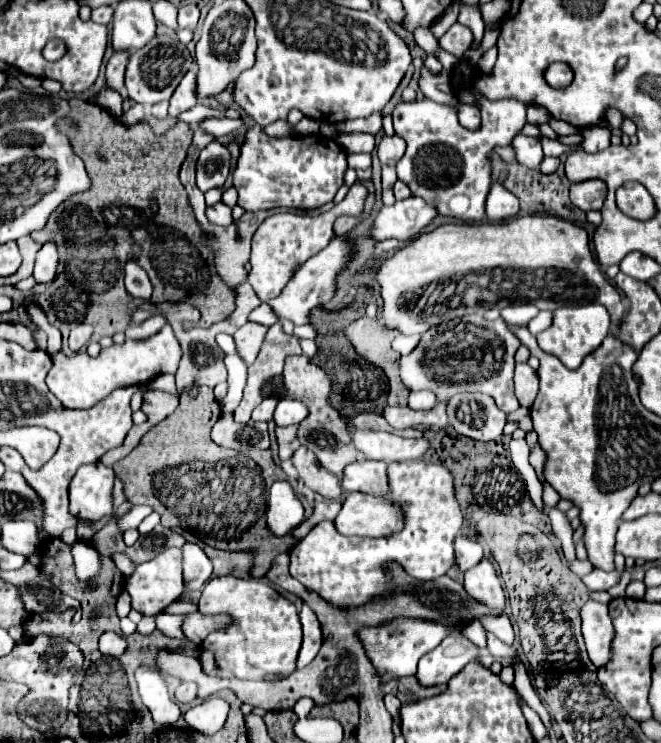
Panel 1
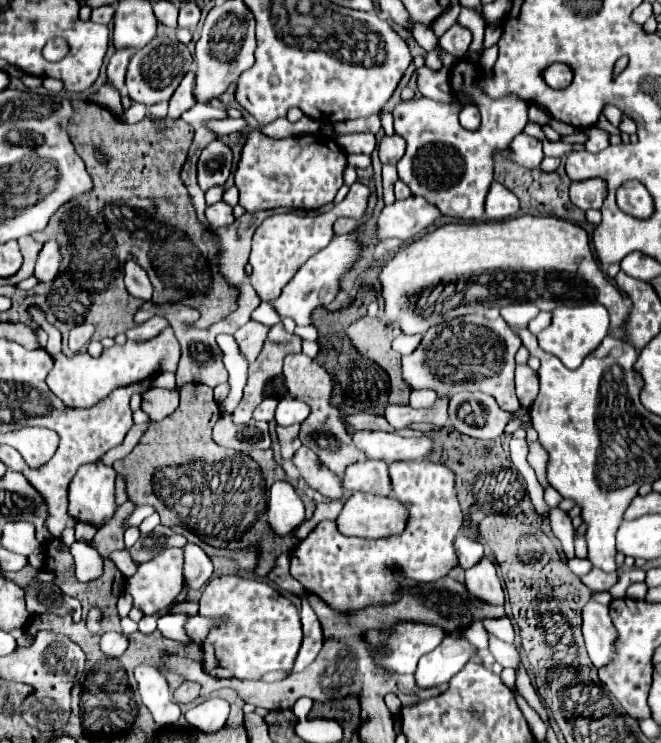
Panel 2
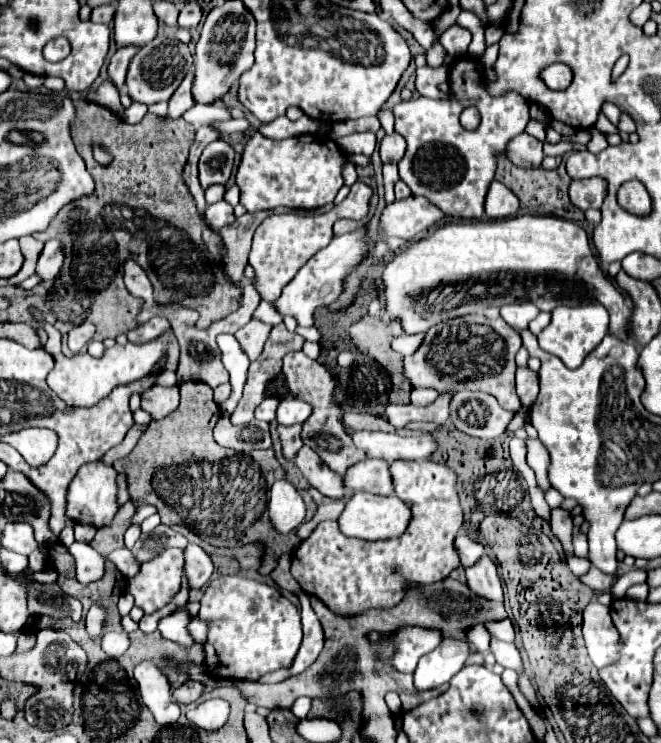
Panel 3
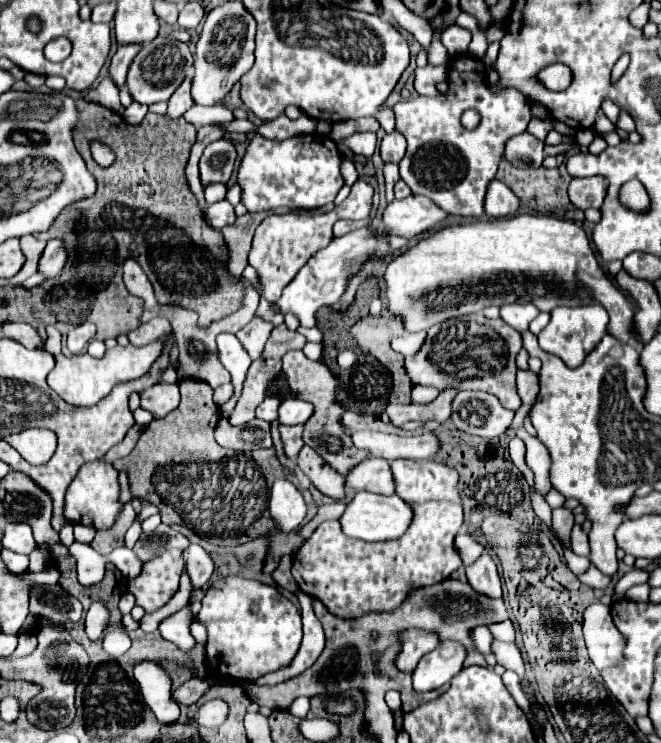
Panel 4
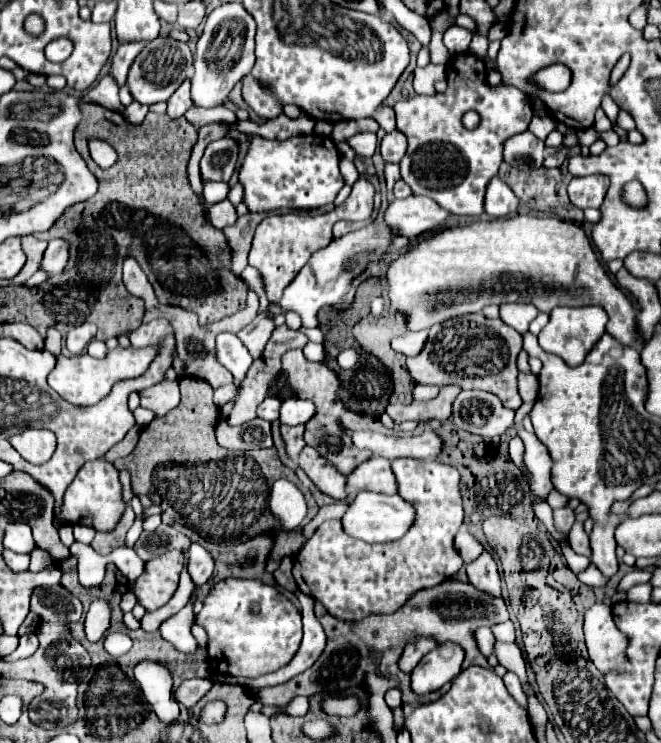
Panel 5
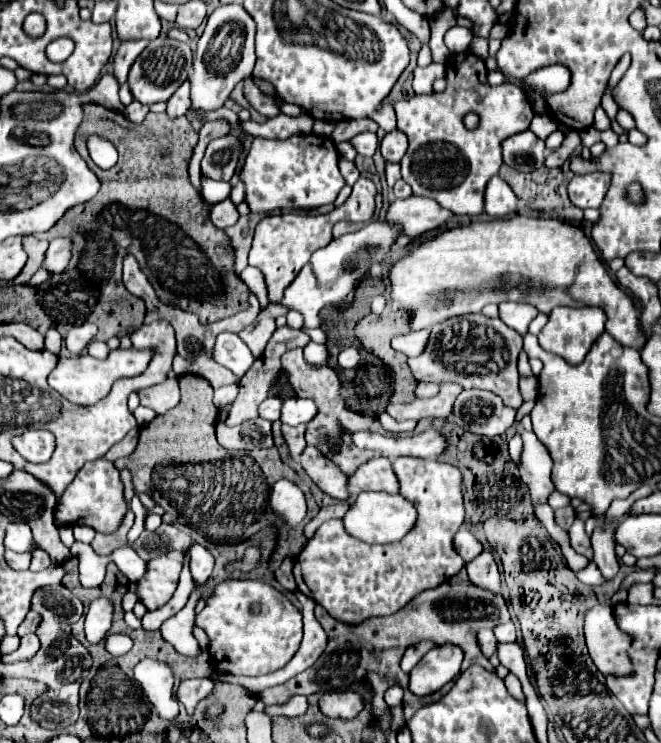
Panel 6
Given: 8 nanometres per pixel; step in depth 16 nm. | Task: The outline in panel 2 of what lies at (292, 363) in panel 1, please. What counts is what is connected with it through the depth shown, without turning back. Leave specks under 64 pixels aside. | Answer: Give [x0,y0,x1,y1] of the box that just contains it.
[284,354,362,476]

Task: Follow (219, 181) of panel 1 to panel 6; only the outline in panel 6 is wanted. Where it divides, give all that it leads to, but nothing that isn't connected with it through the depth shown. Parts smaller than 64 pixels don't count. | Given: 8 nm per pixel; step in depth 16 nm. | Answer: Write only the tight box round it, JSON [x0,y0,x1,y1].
[202,134,240,180]

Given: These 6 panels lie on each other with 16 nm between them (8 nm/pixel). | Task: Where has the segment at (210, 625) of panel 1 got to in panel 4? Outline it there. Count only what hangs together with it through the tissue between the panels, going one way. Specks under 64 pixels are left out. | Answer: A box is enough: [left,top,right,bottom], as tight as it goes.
[190,618,207,646]

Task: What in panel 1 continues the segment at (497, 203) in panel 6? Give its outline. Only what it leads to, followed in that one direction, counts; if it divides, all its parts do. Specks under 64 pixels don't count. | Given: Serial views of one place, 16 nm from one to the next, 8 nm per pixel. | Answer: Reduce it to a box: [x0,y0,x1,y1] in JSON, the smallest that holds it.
[486,184,518,222]

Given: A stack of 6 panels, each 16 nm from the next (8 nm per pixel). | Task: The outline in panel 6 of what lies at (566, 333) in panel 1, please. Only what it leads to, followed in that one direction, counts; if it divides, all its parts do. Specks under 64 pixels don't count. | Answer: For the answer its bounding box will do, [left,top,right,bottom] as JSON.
[538,306,606,364]

